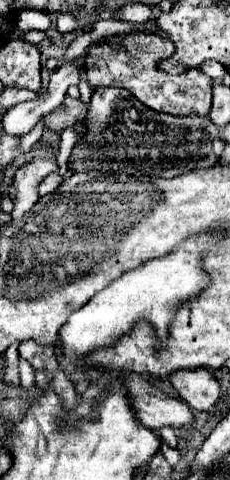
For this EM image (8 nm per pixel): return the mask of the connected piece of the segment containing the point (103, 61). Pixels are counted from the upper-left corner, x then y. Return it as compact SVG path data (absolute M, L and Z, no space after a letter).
M129 33L129 35L109 37L107 41L95 43L87 55L89 67L89 85L97 87L125 87L131 91L145 107L183 117L183 115L201 115L207 117L211 111L211 77L201 71L191 71L185 75L167 75L157 69L161 59L167 59L175 53L175 45L169 39L157 33Z

